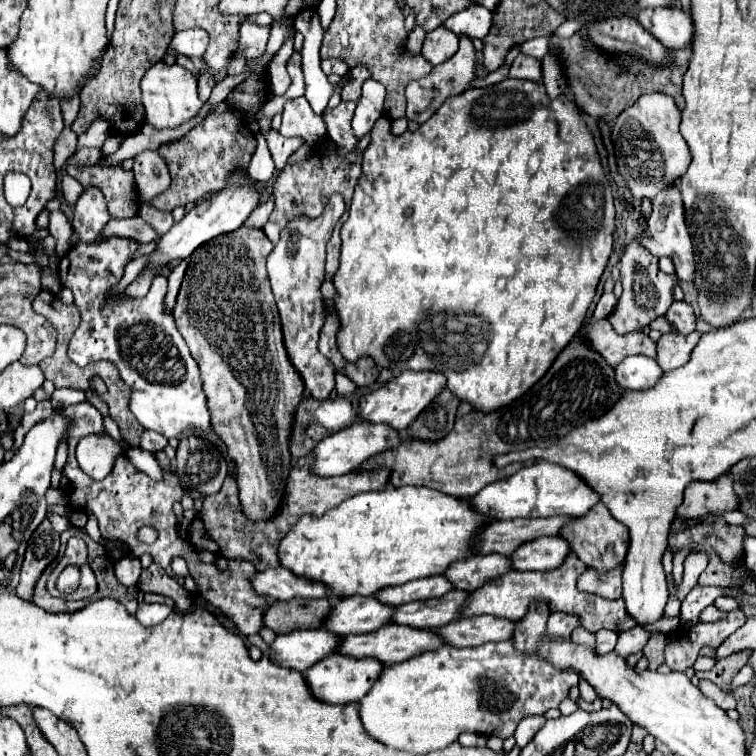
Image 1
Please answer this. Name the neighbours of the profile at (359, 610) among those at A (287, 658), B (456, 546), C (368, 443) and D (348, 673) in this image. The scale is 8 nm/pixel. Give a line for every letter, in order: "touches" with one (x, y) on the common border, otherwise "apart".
A: touches (332, 631)
B: touches (359, 595)
C: apart
D: apart

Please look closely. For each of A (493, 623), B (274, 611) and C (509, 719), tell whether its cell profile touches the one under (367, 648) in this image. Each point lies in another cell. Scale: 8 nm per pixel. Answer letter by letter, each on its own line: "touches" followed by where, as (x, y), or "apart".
A: touches (441, 637)
B: apart
C: touches (415, 656)

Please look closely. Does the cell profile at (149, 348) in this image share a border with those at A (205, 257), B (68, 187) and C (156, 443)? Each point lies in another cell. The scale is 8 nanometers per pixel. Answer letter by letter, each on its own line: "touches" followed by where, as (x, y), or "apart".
A: touches (197, 366)
B: touches (79, 196)
C: touches (157, 432)

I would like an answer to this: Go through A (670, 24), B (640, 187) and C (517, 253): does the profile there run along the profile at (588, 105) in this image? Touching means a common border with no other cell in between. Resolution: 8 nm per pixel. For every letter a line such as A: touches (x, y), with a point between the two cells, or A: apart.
A: touches (681, 49)
B: touches (645, 93)
C: touches (576, 105)

